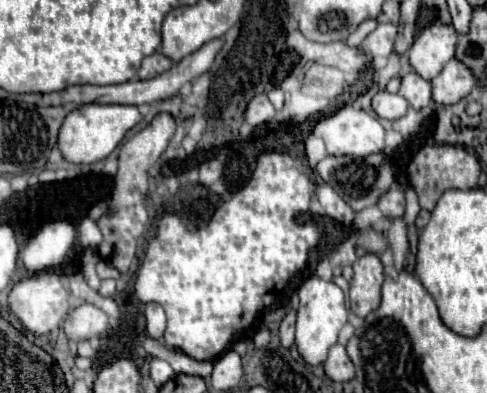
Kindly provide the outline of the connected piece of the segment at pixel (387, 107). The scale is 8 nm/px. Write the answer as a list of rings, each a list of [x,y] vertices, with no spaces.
[[[382,90],[372,98],[372,108],[376,110],[376,114],[380,118],[396,120],[396,118],[402,118],[406,114],[408,100],[404,100],[400,94],[390,94],[390,92]]]

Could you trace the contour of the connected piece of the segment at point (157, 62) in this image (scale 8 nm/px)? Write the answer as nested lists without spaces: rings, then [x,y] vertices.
[[[154,52],[152,56],[146,56],[146,58],[142,60],[142,66],[140,66],[140,70],[138,70],[138,78],[142,78],[142,80],[152,78],[152,76],[156,76],[156,74],[166,72],[168,68],[172,68],[172,64],[174,64],[174,62],[172,62],[168,56],[164,56],[162,52]]]

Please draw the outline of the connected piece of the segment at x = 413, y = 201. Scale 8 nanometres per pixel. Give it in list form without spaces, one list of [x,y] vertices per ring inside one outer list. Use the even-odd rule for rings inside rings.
[[[406,186],[406,214],[404,214],[404,222],[406,222],[408,226],[414,224],[418,212],[420,212],[420,206],[418,206],[416,190],[414,190],[412,186]]]

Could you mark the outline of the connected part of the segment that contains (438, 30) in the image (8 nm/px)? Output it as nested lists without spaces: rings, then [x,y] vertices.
[[[434,22],[426,26],[410,48],[412,68],[426,80],[432,80],[440,68],[444,68],[444,64],[454,58],[456,38],[458,32],[450,24]]]

